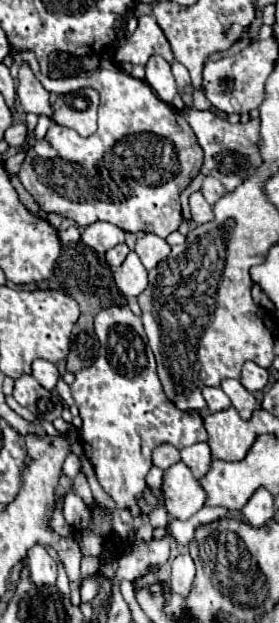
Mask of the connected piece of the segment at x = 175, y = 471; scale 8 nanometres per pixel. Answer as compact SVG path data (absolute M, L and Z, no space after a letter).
M182 461L174 463L170 469L164 471L162 503L166 513L170 513L174 519L186 521L204 507L204 501L204 489L198 485L192 471Z

